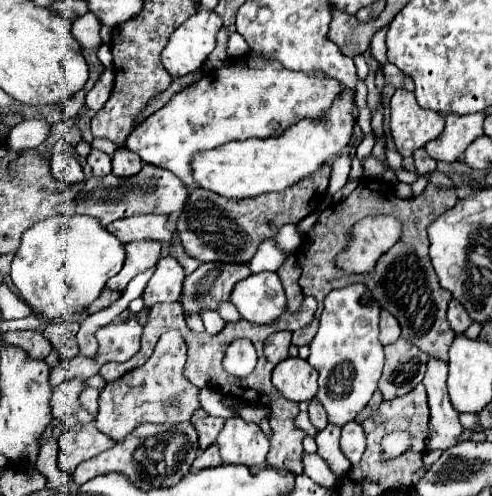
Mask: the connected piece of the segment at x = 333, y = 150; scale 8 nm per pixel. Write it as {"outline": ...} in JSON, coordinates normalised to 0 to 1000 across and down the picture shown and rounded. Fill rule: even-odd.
{"outline":[[[695,171],[691,196],[683,196],[683,204],[675,208],[671,228],[659,228],[659,236],[646,236],[642,244],[618,240],[618,244],[606,244],[602,252],[589,252],[585,260],[577,260],[573,272],[561,272],[561,276],[467,284],[463,292],[447,292],[439,300],[402,308],[390,325],[394,369],[402,377],[427,381],[463,401],[500,401],[500,397],[520,397],[549,385],[577,385],[602,373],[606,365],[614,365],[618,357],[634,353],[650,333],[671,329],[679,317],[687,317],[699,304],[699,296],[711,288],[720,272],[720,252],[724,252],[724,236],[715,232],[715,220],[720,220],[720,179],[707,179],[703,171]]]}

